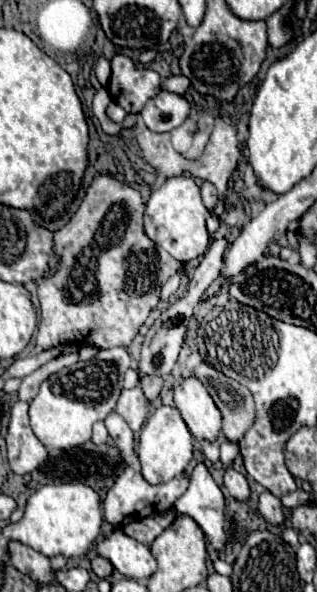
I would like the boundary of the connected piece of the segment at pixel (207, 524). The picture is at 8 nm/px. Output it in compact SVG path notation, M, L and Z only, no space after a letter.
M197 464L191 474L187 492L175 502L175 512L191 516L207 538L207 546L215 552L227 546L225 498L205 464Z

